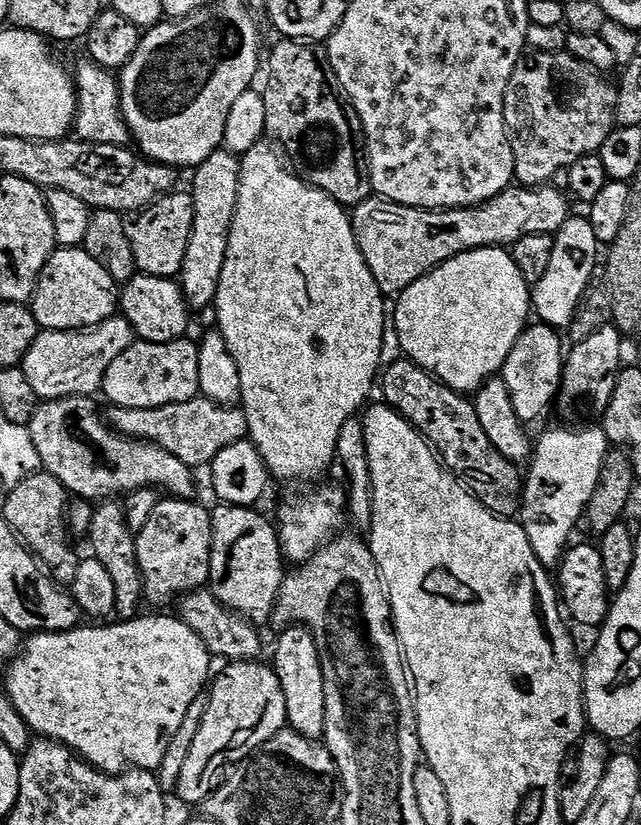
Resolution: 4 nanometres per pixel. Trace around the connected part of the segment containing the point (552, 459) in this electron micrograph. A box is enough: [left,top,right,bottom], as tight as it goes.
[519,426,610,569]

